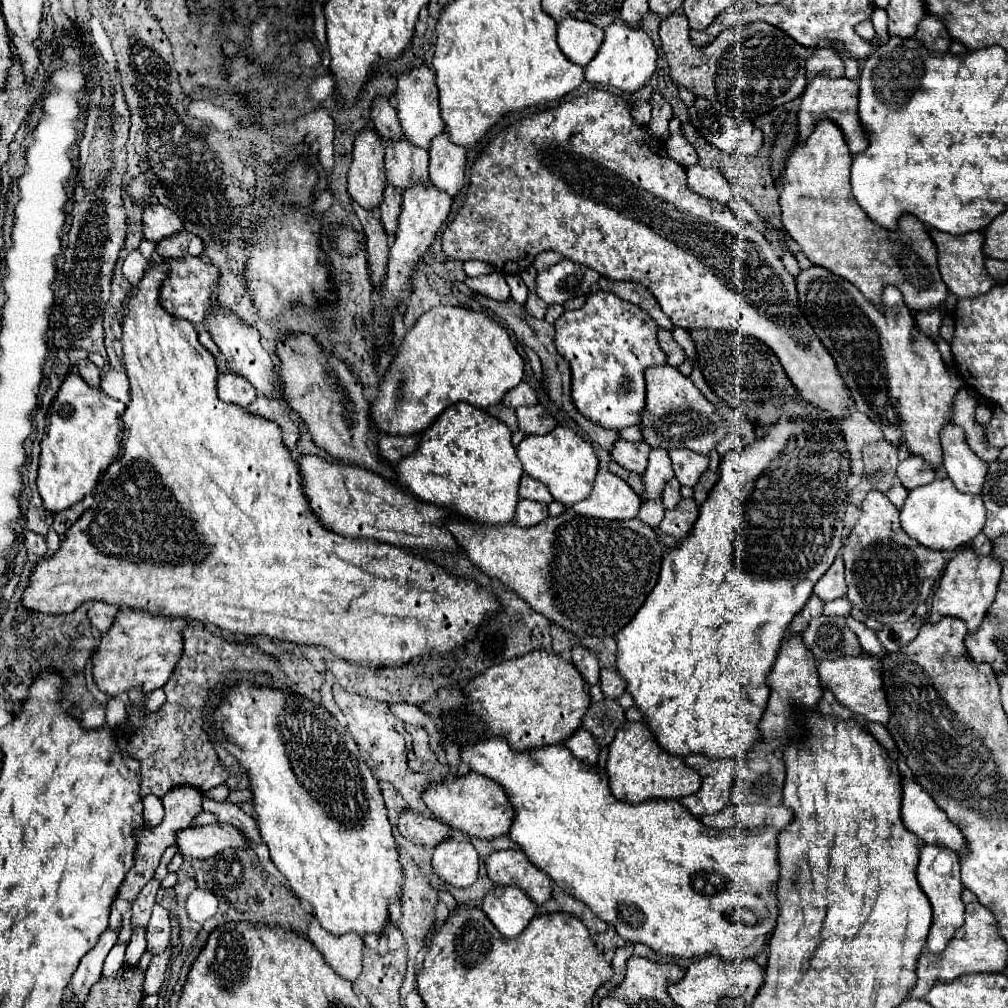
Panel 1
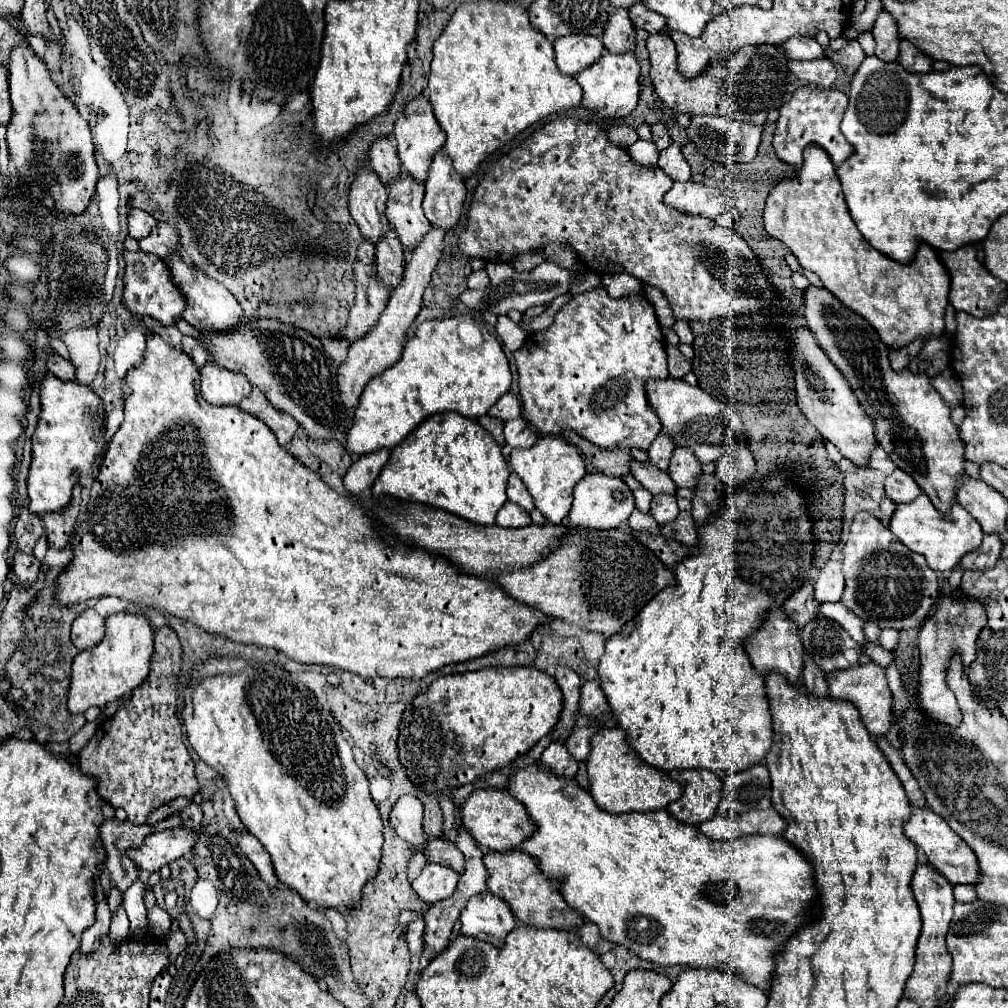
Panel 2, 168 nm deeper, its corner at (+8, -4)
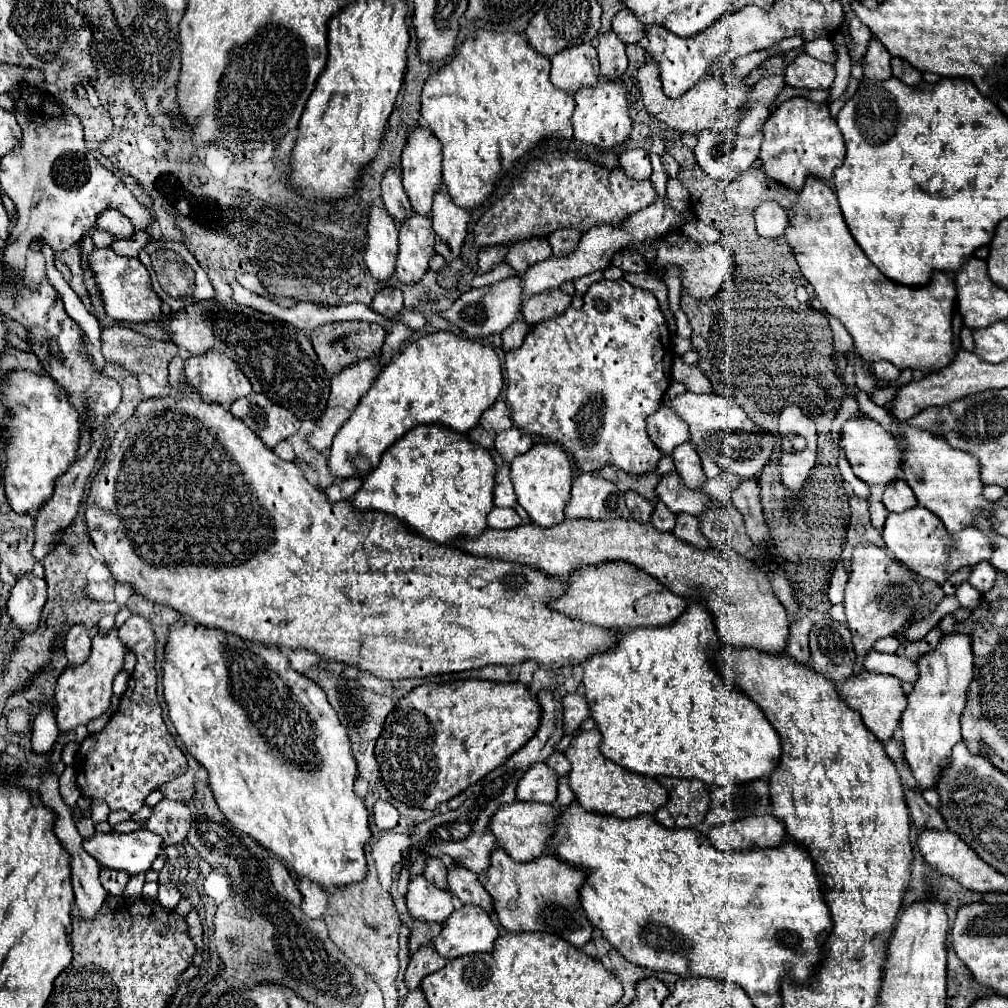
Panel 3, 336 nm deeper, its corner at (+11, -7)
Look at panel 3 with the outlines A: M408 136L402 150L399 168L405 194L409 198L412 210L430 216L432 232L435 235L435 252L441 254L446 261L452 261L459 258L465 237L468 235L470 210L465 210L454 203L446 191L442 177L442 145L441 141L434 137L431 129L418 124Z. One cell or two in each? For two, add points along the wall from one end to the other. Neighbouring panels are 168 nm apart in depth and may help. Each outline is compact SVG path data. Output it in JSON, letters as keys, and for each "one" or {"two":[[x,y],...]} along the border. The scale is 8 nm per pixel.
{"A":{"two":[[442,183],[431,197],[429,214]]}}

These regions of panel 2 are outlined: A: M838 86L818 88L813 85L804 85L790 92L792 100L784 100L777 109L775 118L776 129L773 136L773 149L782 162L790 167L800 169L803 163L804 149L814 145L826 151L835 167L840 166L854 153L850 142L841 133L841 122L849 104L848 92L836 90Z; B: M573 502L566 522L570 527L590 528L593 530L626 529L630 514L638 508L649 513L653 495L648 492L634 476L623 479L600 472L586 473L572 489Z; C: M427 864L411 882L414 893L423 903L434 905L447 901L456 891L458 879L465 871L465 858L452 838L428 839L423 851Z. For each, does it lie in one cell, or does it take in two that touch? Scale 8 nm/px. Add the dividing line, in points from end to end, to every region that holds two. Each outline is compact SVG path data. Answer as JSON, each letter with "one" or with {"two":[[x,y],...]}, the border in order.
{"A":"one","B":{"two":[[624,479],[634,498],[635,506]]},"C":{"two":[[427,862],[431,861],[448,866],[459,875]]}}

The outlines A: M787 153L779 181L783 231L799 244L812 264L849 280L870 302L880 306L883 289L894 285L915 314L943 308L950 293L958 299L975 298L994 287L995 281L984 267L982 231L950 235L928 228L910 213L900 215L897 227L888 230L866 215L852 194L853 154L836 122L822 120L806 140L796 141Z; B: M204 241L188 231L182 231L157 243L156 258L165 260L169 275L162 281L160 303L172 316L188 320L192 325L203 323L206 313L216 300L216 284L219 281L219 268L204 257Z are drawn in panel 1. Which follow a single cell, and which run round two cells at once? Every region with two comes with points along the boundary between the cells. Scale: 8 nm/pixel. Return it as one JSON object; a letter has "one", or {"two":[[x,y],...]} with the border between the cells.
{"A":{"two":[[928,228],[927,233],[936,249],[938,271],[949,293]]},"B":{"two":[[203,256],[187,255],[179,258],[164,259]]}}

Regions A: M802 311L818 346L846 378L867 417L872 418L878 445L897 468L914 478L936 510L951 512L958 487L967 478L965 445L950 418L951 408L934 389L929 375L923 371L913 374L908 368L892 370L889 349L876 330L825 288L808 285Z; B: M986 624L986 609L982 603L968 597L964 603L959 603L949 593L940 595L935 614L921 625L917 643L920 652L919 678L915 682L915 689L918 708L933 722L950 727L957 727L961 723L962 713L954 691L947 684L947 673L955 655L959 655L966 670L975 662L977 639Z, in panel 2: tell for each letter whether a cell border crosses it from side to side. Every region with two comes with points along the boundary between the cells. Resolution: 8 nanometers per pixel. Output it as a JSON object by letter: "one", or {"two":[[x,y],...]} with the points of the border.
{"A":"one","B":"one"}

